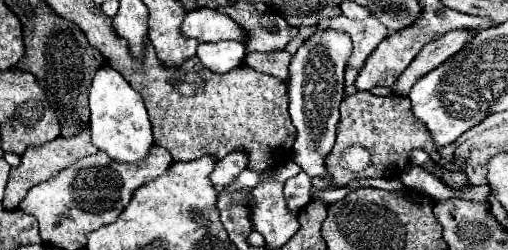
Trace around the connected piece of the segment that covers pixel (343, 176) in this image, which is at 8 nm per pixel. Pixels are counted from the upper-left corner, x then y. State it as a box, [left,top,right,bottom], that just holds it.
[312,91,464,191]

